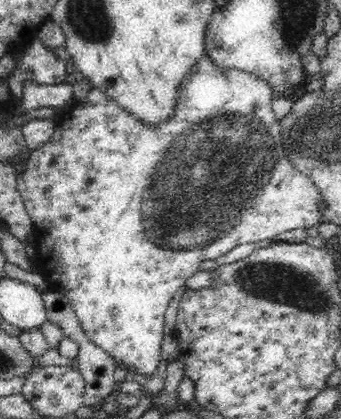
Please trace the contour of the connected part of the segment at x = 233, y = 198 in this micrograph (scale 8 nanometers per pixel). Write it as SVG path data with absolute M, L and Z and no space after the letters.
M205 53L184 78L177 93L178 104L174 108L174 114L160 124L146 125L135 118L134 114L123 110L118 102L106 95L106 91L92 87L82 98L61 111L52 138L30 153L23 171L16 176L18 192L34 225L33 244L38 252L32 262L40 267L40 273L48 283L48 290L62 293L72 303L76 317L90 341L108 352L118 366L126 369L128 378L136 372L146 376L157 373L162 364L161 346L165 337L163 332L166 308L174 298L176 290L199 271L200 262L215 260L240 244L276 239L282 232L296 228L307 229L322 223L319 222L323 206L321 192L307 175L288 160L281 137L282 127L273 112L272 102L275 98L272 87L262 78L244 70L223 70L215 66L214 61Z

